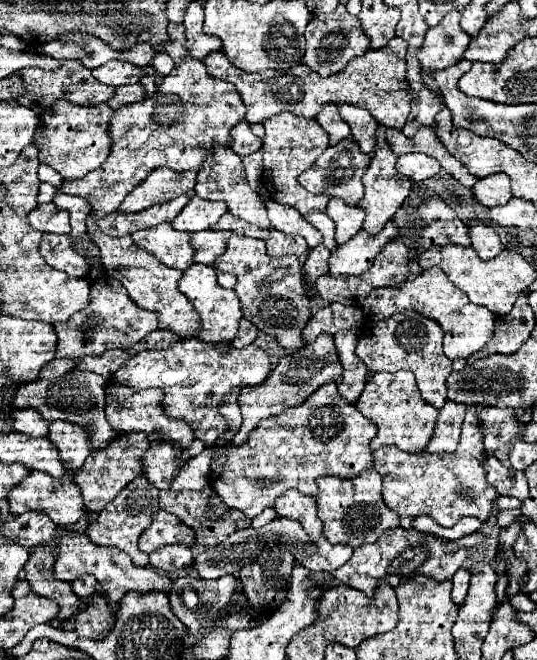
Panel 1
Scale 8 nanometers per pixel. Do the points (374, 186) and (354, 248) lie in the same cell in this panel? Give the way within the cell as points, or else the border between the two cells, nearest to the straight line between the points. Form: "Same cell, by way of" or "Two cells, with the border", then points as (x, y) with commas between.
Two cells, with the border (362, 228), (365, 229), (365, 231), (368, 231), (371, 235), (376, 235), (385, 226), (385, 223), (388, 223), (390, 220), (392, 220)

